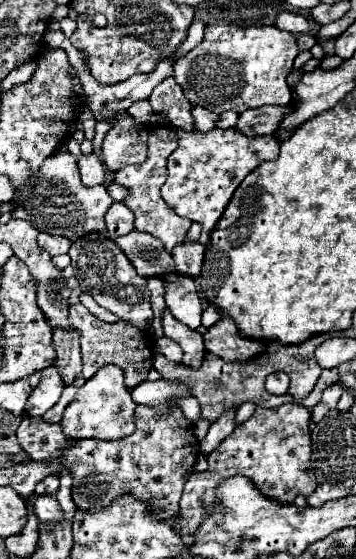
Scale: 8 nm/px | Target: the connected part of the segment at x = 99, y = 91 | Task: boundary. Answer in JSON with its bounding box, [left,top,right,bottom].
[72,57,178,119]

